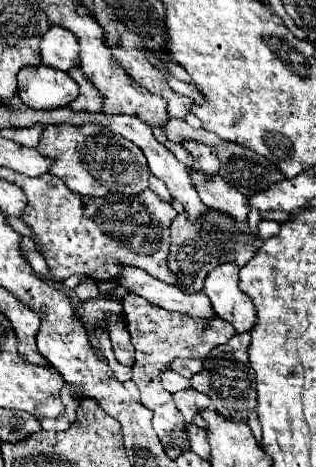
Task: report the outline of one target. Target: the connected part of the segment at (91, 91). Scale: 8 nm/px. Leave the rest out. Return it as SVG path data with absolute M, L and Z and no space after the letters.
M72 69L68 73L78 85L80 85L80 95L76 101L70 103L70 109L74 111L88 111L88 113L100 113L102 109L102 95L82 77L80 69Z

